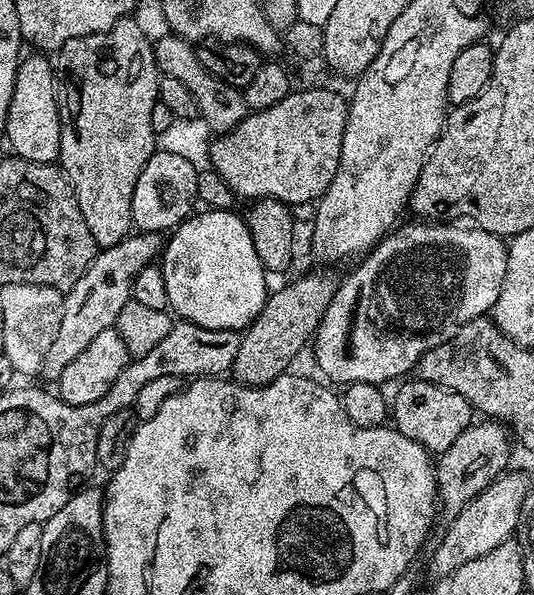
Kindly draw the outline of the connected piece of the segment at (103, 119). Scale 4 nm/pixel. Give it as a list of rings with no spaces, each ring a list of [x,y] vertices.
[[[132,17],[120,19],[105,31],[66,41],[54,55],[54,70],[58,80],[56,104],[60,110],[60,157],[59,166],[72,183],[86,217],[86,226],[94,233],[97,248],[113,247],[128,238],[133,230],[132,202],[134,185],[146,161],[158,149],[158,136],[150,125],[150,113],[160,97],[162,72],[156,66],[154,43],[138,29]]]

